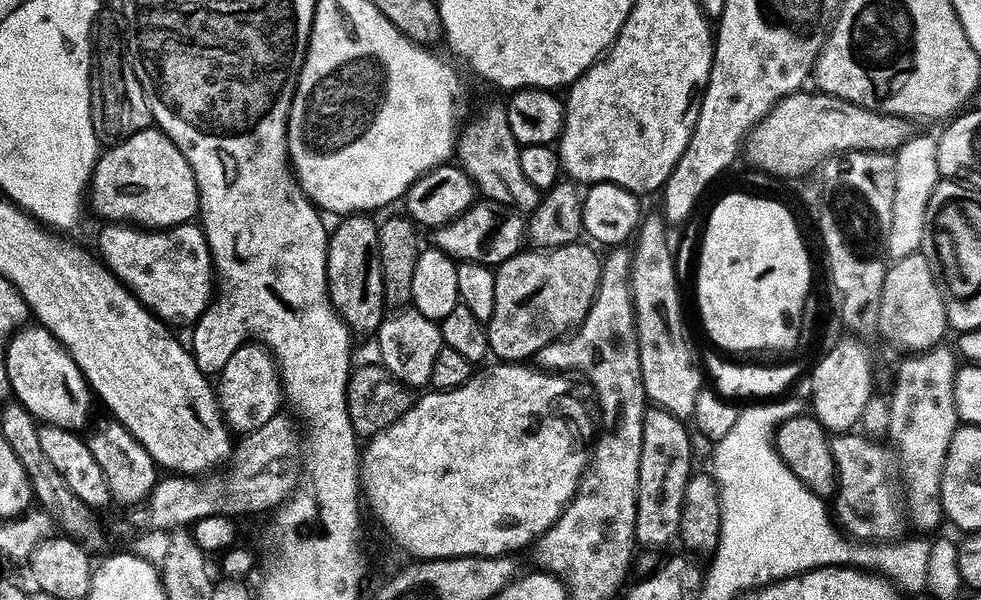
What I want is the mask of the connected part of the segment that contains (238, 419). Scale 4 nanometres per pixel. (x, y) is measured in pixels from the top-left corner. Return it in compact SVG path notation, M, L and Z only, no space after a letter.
M259 342L245 343L243 348L231 353L228 360L219 369L220 384L218 380L218 395L220 397L220 409L224 415L224 420L233 433L246 437L256 430L261 430L262 426L270 422L282 412L282 385L280 382L280 372L276 366L276 361L271 352Z

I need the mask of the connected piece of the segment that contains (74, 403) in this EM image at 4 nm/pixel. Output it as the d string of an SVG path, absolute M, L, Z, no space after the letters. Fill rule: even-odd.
M39 326L21 328L8 342L6 370L8 381L12 386L12 396L32 415L33 420L44 426L65 428L67 432L84 430L80 428L87 426L88 415L92 412L92 402L94 404L92 387L88 384L80 367L72 360L68 349L61 344L58 338L54 338L54 334L50 334L50 330Z

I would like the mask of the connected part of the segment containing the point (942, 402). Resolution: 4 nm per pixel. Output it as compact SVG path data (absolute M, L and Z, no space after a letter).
M939 346L931 352L904 358L896 372L896 389L890 395L890 430L887 439L892 440L891 447L898 461L899 475L908 486L904 496L911 523L913 520L926 534L932 534L928 532L938 529L946 518L941 498L944 467L948 461L950 442L962 424L952 393L958 356L953 349L952 353L946 347Z

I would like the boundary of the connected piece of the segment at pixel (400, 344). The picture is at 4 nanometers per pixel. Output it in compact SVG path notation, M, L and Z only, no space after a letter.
M405 306L385 315L374 340L380 343L379 363L393 380L411 390L427 389L431 385L434 361L445 347L437 321L426 318L417 308Z

